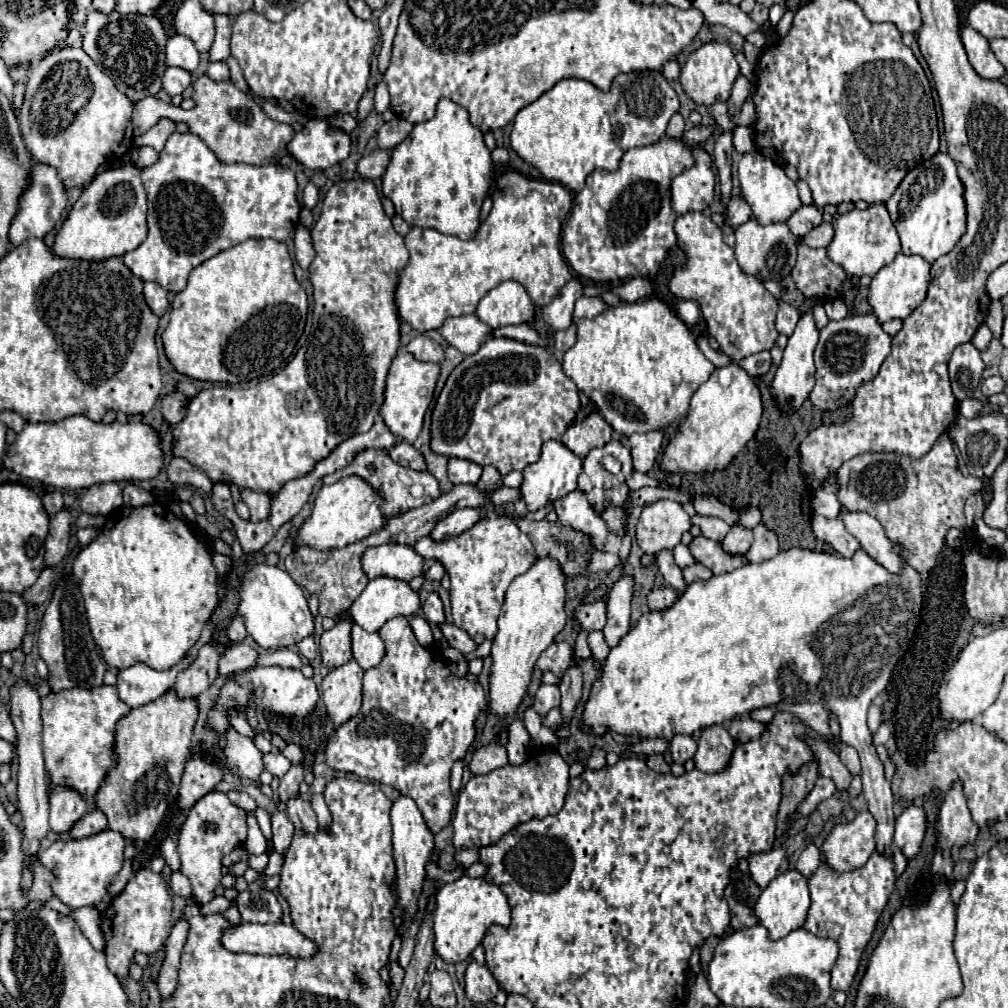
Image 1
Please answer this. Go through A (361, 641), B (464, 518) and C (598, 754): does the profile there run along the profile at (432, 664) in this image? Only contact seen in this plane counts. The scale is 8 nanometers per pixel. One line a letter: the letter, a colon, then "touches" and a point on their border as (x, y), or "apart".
A: touches (383, 653)
B: apart
C: apart

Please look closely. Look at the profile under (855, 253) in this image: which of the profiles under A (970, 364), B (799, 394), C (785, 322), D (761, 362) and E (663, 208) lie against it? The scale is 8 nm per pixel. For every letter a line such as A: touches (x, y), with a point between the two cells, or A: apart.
A: apart
B: apart
C: apart
D: apart
E: apart

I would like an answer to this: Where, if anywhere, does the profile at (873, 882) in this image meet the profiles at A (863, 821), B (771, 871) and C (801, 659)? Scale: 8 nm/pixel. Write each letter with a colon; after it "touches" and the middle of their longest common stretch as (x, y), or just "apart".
A: touches (848, 870)
B: apart
C: touches (883, 854)

